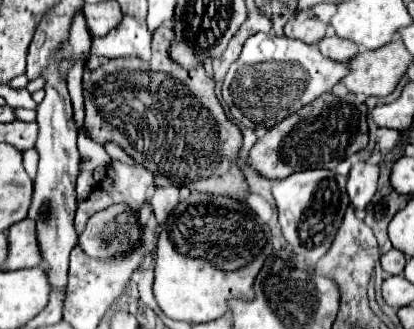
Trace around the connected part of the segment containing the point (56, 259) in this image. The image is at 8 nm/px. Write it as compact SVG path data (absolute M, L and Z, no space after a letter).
M63 45L49 69L43 73L47 79L45 99L37 107L37 125L39 139L35 149L39 151L39 171L35 177L35 193L29 207L29 219L37 223L37 239L43 255L43 265L49 275L49 283L53 287L63 289L67 285L67 269L69 269L69 253L77 243L77 233L73 227L73 217L77 209L75 201L75 179L79 173L79 151L77 151L77 127L73 123L73 107L67 93L67 85L59 73L59 61L67 55L67 47Z

